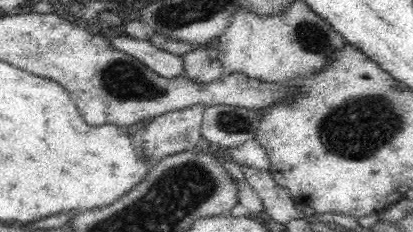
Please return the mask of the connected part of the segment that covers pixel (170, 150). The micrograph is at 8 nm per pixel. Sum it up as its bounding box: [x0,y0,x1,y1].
[141,105,205,159]

